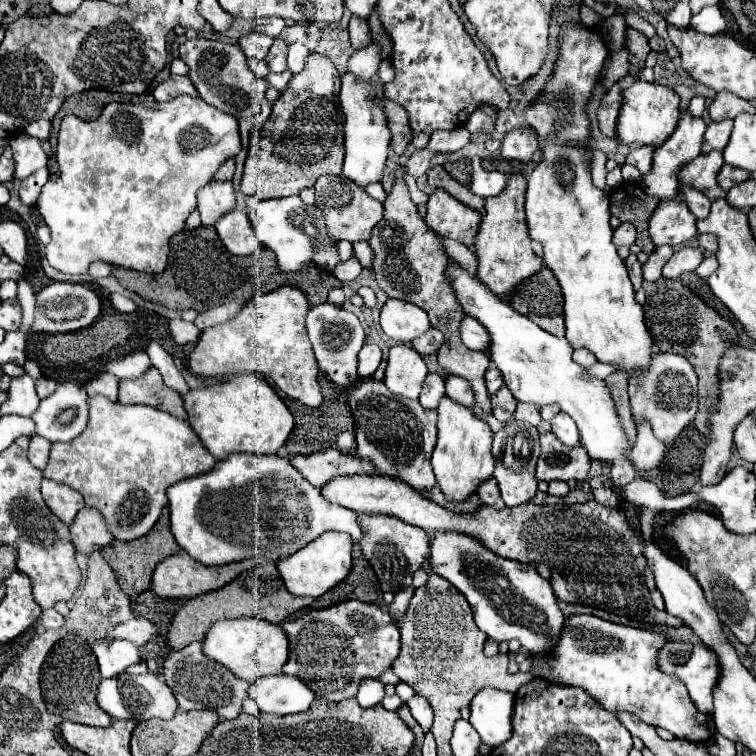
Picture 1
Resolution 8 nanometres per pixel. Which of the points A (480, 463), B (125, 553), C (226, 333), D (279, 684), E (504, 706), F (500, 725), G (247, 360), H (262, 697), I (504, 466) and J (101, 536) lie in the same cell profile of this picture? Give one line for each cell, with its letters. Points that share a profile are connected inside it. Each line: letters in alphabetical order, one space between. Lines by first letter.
A
B
C G
D H
E F
I
J

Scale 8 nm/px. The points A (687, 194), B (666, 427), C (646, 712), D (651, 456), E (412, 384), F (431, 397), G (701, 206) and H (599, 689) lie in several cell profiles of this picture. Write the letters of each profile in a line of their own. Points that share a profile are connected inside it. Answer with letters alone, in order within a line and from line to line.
A G
B
C H
D
E
F

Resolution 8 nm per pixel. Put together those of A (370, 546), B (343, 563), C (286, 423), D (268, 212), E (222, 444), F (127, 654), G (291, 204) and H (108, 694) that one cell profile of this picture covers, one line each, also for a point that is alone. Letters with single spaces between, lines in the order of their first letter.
A
B
C E
D G
F
H

